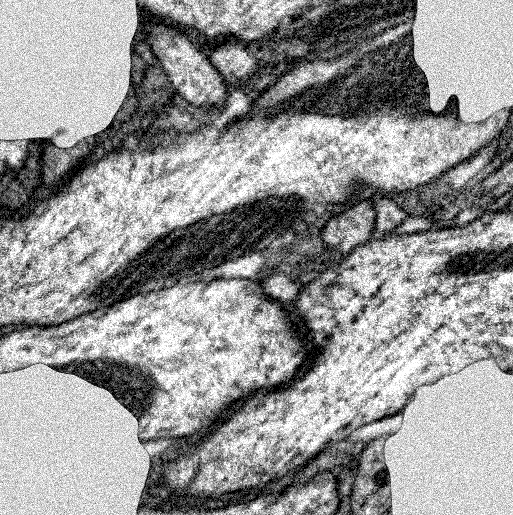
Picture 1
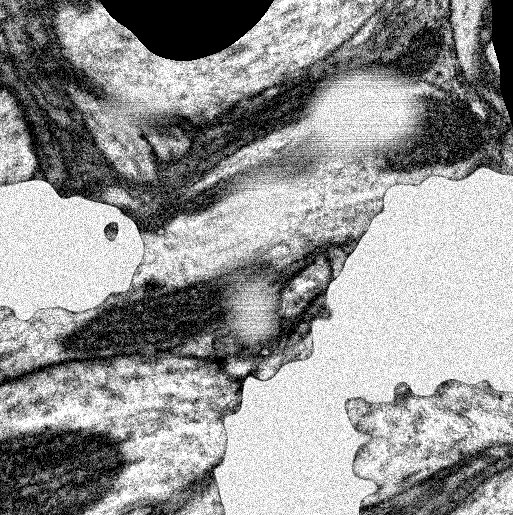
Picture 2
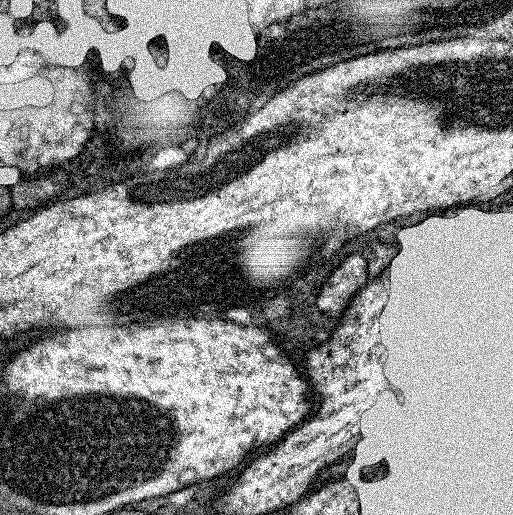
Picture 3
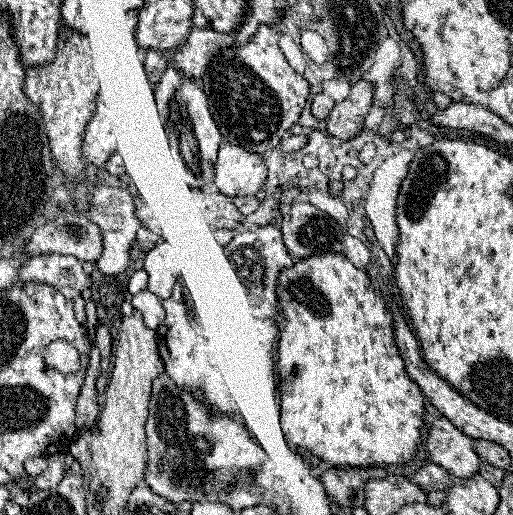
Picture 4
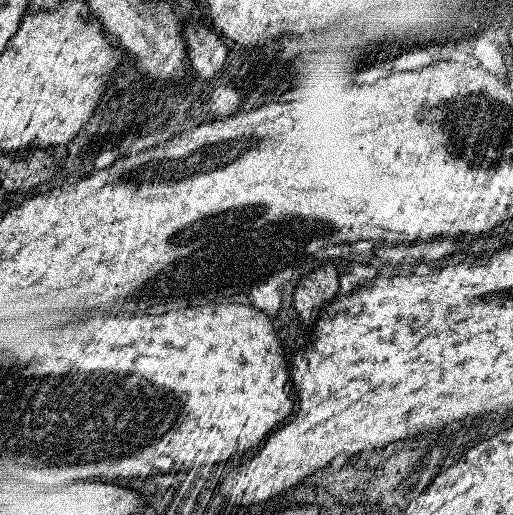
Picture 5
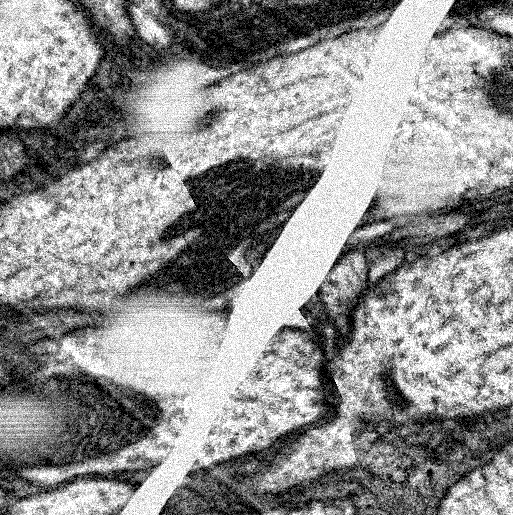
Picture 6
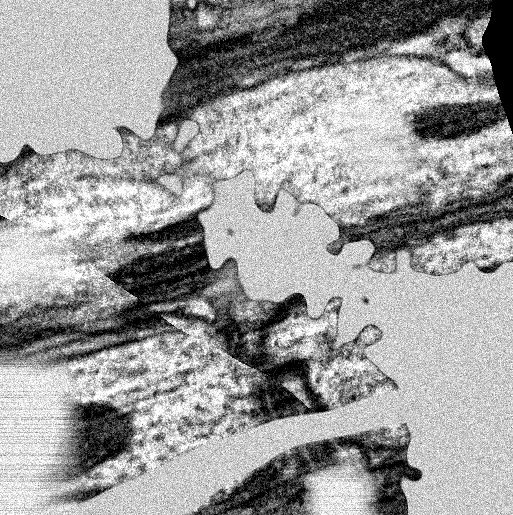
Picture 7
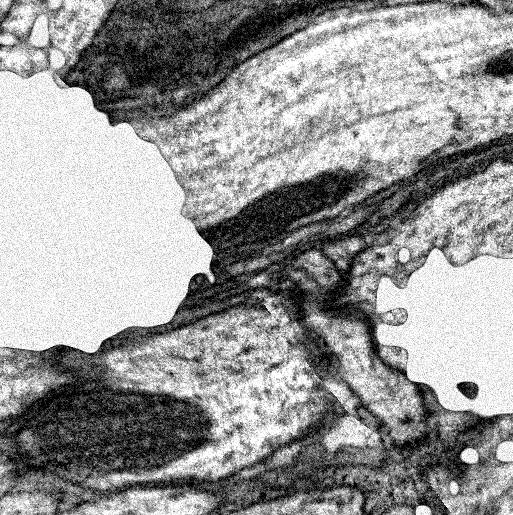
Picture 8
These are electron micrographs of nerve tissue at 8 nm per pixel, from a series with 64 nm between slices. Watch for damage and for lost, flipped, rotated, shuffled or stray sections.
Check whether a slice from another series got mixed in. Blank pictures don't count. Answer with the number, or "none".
4

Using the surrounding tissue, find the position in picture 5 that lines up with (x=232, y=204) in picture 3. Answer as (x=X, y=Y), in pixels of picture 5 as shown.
(x=209, y=193)

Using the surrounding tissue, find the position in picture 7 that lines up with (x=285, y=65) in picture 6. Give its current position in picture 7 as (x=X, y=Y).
(x=243, y=102)

